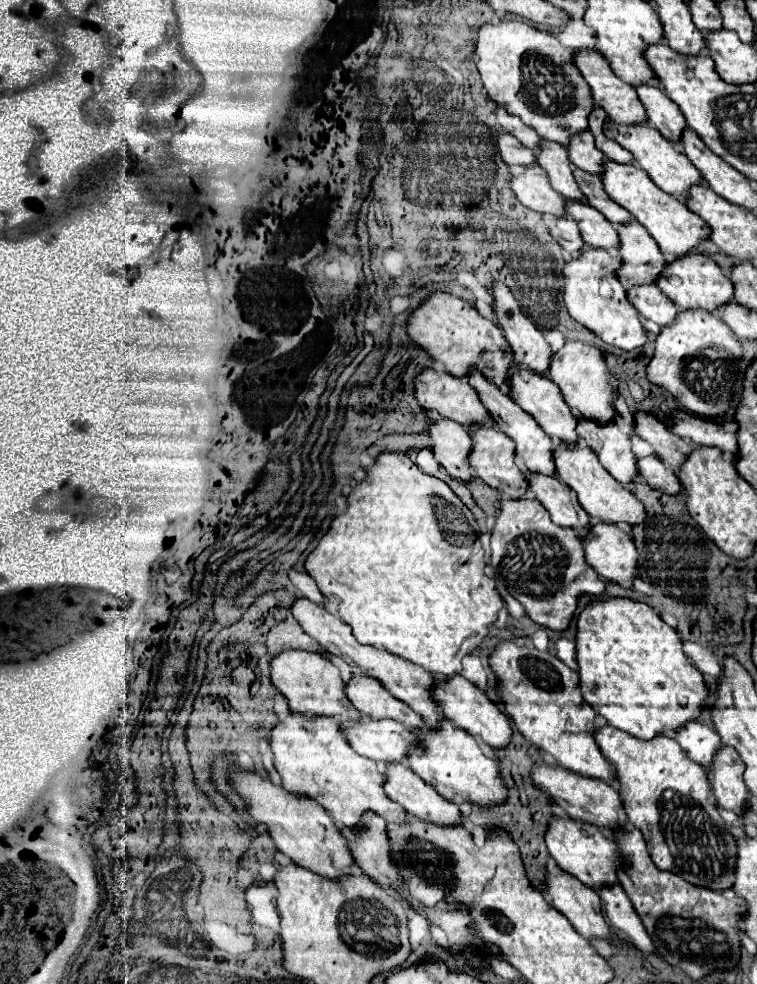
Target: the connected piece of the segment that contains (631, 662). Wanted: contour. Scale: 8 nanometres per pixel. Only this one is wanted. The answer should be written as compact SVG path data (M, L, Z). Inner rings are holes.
M610 598L590 602L578 618L576 634L580 690L584 700L604 716L610 726L628 732L640 740L652 740L658 734L676 732L688 722L698 720L702 708L708 706L706 680L682 650L682 640L648 604L628 598Z

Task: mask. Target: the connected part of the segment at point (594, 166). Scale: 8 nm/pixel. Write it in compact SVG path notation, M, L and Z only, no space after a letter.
M590 132L576 134L576 138L572 138L572 142L568 146L568 156L576 168L580 168L588 174L600 176L604 172L606 156L596 148L594 136Z

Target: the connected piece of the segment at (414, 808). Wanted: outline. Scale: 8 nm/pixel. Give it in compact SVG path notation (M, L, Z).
M402 764L402 766L388 766L386 770L386 784L384 784L386 794L398 802L408 814L412 814L414 818L428 822L428 824L436 824L436 826L460 826L462 824L462 816L460 816L460 808L458 804L446 800L444 796L440 796L432 786L428 786L418 774L412 772L410 766Z

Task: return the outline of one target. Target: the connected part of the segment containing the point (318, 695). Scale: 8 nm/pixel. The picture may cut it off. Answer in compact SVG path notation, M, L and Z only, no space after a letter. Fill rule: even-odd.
M284 650L272 660L272 682L282 696L286 696L292 710L314 720L318 716L340 716L346 720L360 720L362 714L356 712L352 702L346 698L344 682L340 670L324 656L302 652L302 650Z

